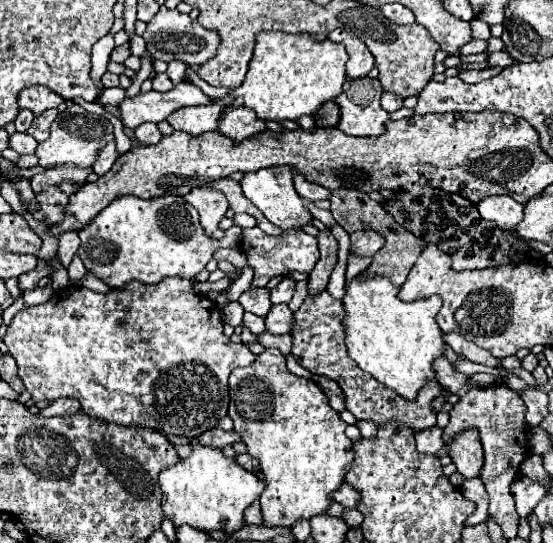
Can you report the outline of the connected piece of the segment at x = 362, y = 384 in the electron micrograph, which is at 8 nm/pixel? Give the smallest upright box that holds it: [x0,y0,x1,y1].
[292,292,442,432]

